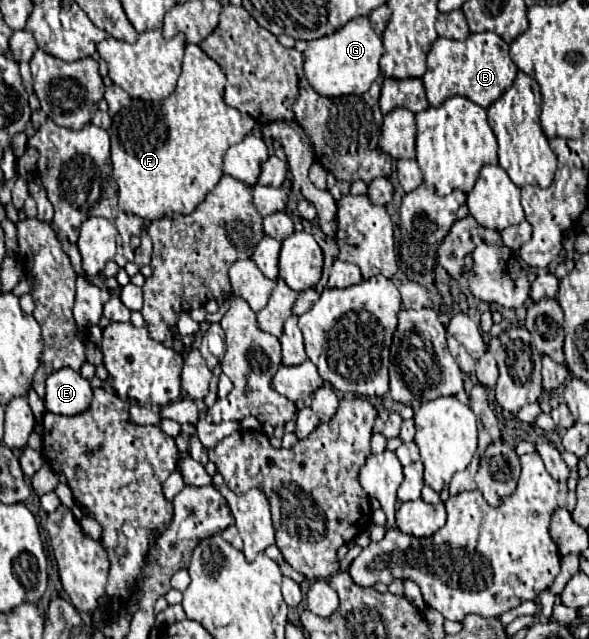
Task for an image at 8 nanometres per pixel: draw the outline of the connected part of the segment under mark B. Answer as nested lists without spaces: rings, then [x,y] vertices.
[[[496,32],[470,34],[466,40],[436,38],[428,52],[428,70],[422,76],[430,106],[440,106],[450,96],[466,96],[482,108],[488,108],[516,78],[516,64],[510,60],[508,44]]]

